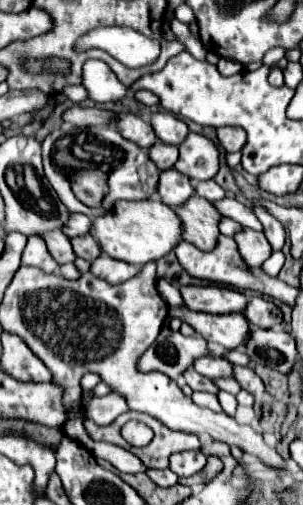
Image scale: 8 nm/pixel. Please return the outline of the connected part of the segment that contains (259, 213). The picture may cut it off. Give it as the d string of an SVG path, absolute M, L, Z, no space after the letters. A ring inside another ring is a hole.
M253 206L253 210L255 210L255 216L259 218L259 222L263 224L263 234L269 240L271 250L279 252L285 244L285 230L281 228L281 224L273 216L269 216L269 212L263 212L263 208Z

